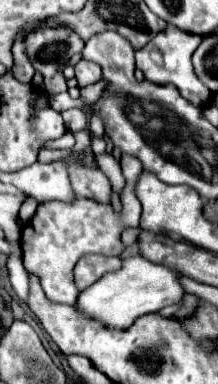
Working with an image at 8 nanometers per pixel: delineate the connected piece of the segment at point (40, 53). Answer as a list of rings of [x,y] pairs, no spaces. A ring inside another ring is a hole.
[[[66,26],[40,28],[26,36],[26,48],[34,68],[44,76],[46,94],[54,96],[66,92],[66,80],[62,74],[58,74],[58,66],[82,52],[82,38]]]

